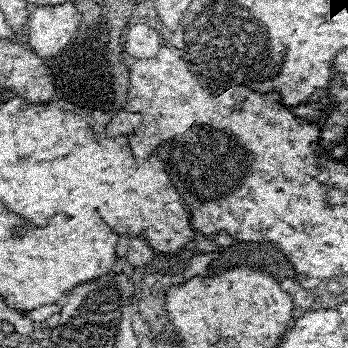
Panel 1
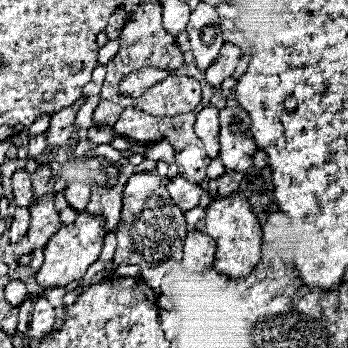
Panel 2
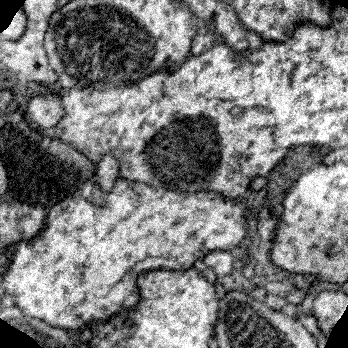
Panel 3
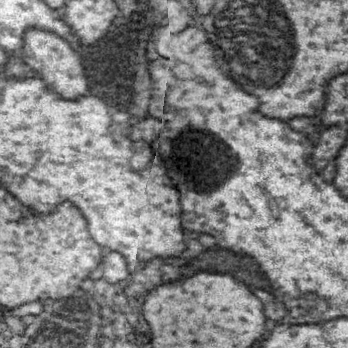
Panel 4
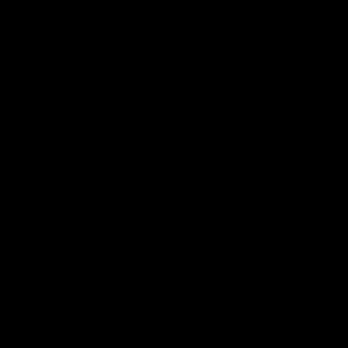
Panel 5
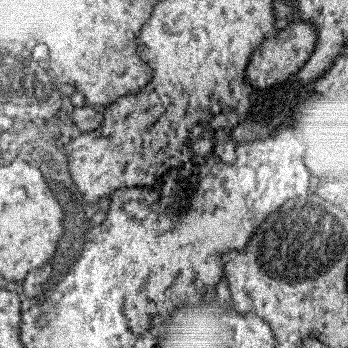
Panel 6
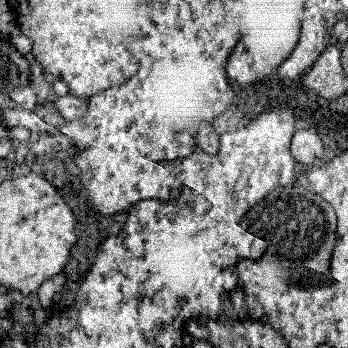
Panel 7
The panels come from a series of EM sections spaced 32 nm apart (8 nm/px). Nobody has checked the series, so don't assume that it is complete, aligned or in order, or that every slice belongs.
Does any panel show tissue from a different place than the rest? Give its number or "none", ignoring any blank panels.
2

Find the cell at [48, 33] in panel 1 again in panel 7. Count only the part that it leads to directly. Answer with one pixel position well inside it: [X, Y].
[326, 78]

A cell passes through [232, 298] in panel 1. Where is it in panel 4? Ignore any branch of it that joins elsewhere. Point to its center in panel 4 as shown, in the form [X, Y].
[210, 321]

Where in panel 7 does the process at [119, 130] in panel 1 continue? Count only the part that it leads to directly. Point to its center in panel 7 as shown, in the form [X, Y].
[208, 141]

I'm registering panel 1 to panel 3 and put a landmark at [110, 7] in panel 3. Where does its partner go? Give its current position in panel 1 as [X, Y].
[263, 33]

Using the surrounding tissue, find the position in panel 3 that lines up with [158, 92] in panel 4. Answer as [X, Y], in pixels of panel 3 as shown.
[83, 144]

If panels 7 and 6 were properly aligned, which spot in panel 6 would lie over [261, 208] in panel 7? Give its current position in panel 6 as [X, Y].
[276, 218]

